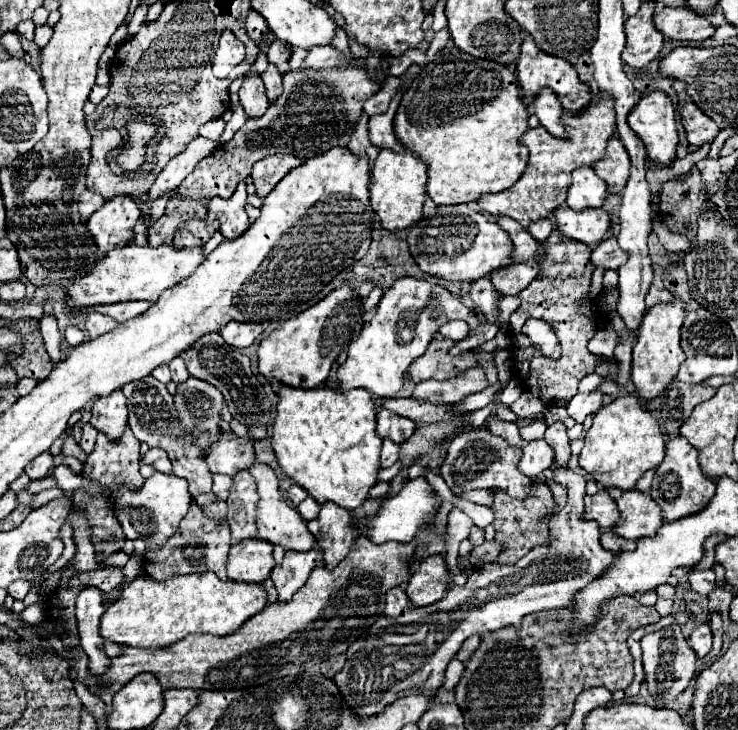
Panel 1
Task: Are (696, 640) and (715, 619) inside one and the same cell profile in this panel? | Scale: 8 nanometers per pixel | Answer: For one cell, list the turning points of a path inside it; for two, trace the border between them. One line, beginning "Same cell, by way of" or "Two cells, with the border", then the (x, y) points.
Two cells, with the border (709, 622), (713, 633), (713, 647), (710, 651), (709, 657)

